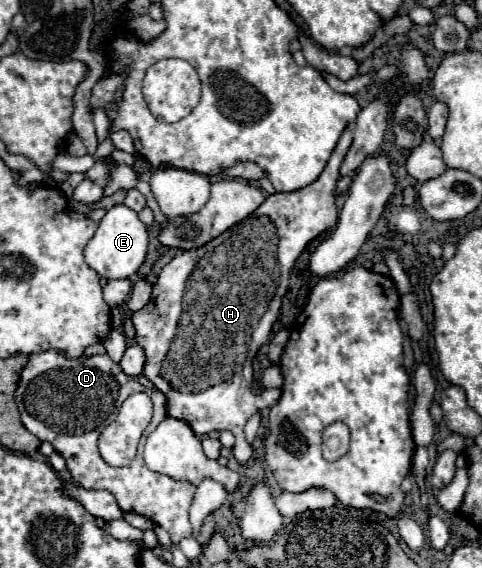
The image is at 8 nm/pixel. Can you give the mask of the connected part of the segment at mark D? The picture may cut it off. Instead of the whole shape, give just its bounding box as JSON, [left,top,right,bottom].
[16,350,196,544]

